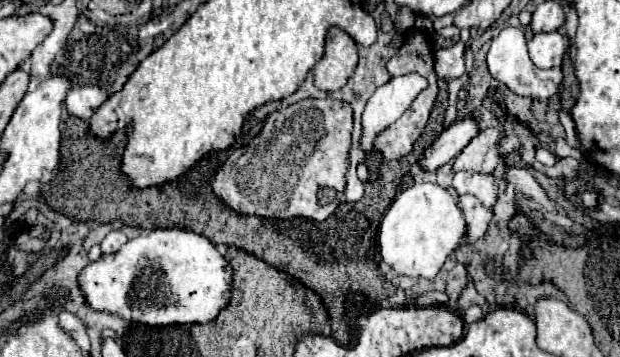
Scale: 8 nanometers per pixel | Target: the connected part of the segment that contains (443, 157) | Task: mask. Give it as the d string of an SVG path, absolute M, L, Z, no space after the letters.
M459 121L445 129L431 145L425 149L425 153L419 157L419 165L423 171L437 171L451 159L455 159L457 153L461 153L463 147L469 145L469 141L479 133L477 121Z

